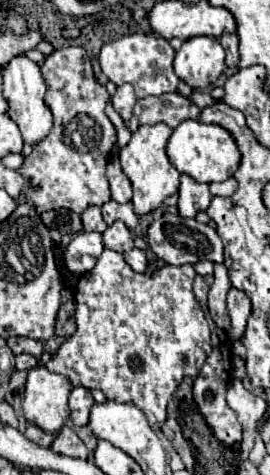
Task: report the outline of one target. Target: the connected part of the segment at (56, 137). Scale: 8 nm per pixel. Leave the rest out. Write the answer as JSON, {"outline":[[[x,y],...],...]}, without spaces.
{"outline":[[[82,47],[58,49],[46,57],[40,67],[48,91],[44,103],[54,115],[54,125],[48,137],[34,145],[32,153],[24,157],[18,169],[28,179],[28,197],[34,201],[38,213],[52,209],[70,209],[84,213],[88,207],[102,207],[110,201],[110,187],[106,179],[106,163],[116,143],[116,127],[106,115],[108,91],[94,77],[90,57]]]}

